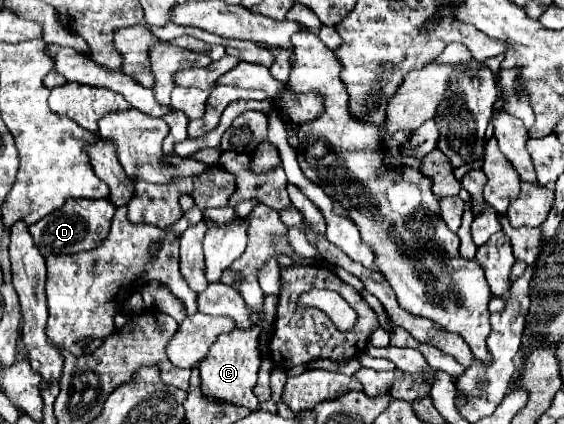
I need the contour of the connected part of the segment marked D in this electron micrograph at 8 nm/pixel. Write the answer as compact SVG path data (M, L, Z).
M72 199L62 209L50 213L38 223L30 225L30 235L38 247L38 251L48 255L72 255L88 249L96 249L104 241L110 231L110 221L114 217L116 207L108 199Z

